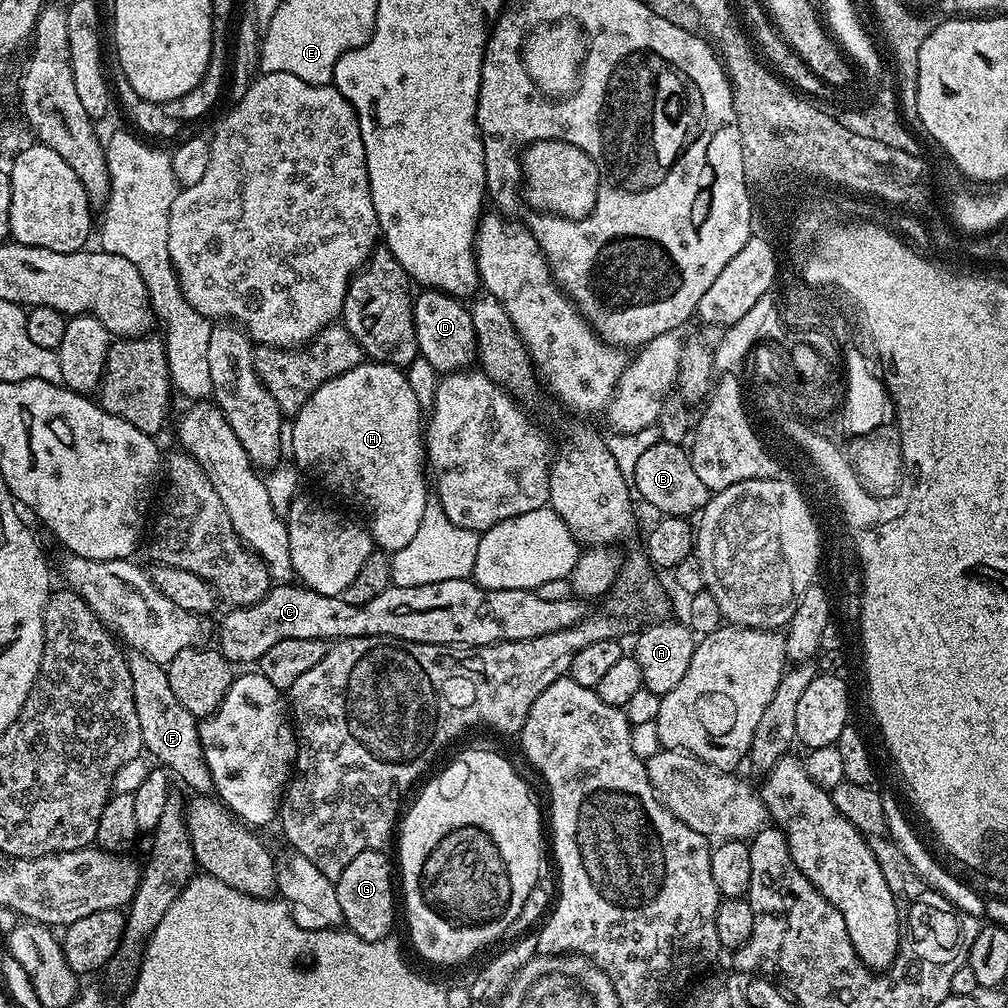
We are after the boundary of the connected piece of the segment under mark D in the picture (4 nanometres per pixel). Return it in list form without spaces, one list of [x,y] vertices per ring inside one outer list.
[[[425,289],[413,299],[412,317],[419,355],[426,358],[436,372],[447,374],[467,369],[477,359],[476,335],[471,311],[457,297]]]

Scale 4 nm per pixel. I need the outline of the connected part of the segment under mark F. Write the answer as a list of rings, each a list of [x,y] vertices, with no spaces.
[[[129,651],[126,657],[130,683],[134,686],[134,710],[138,710],[138,726],[142,730],[143,751],[175,779],[177,776],[186,787],[193,788],[193,793],[211,793],[212,775],[210,766],[206,766],[197,717],[192,716],[190,710],[178,702],[174,690],[170,690],[167,667],[140,652]]]

